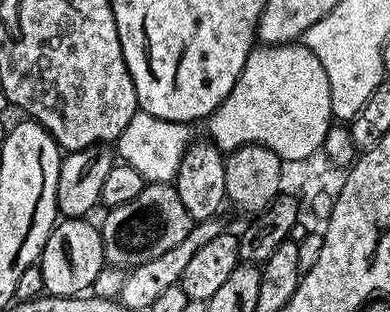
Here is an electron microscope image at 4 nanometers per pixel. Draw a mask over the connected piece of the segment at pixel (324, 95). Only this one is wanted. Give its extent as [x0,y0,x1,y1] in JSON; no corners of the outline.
[207,43,334,162]

